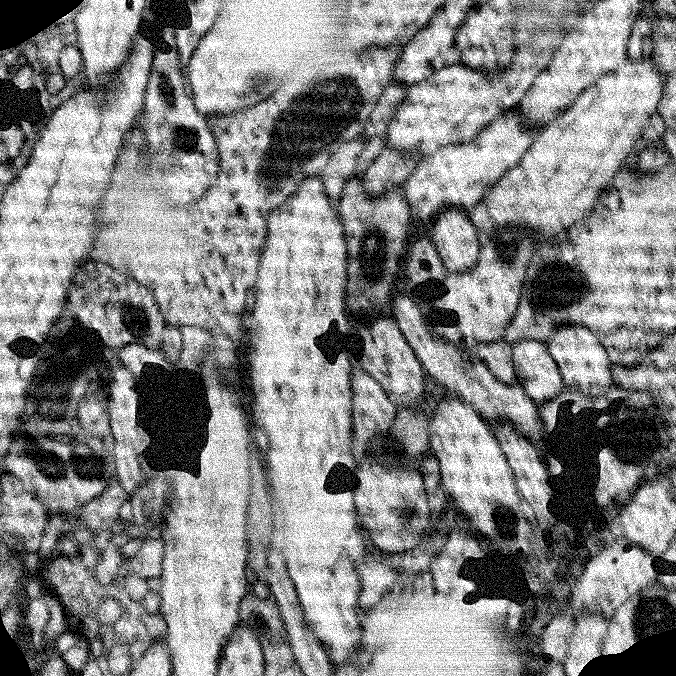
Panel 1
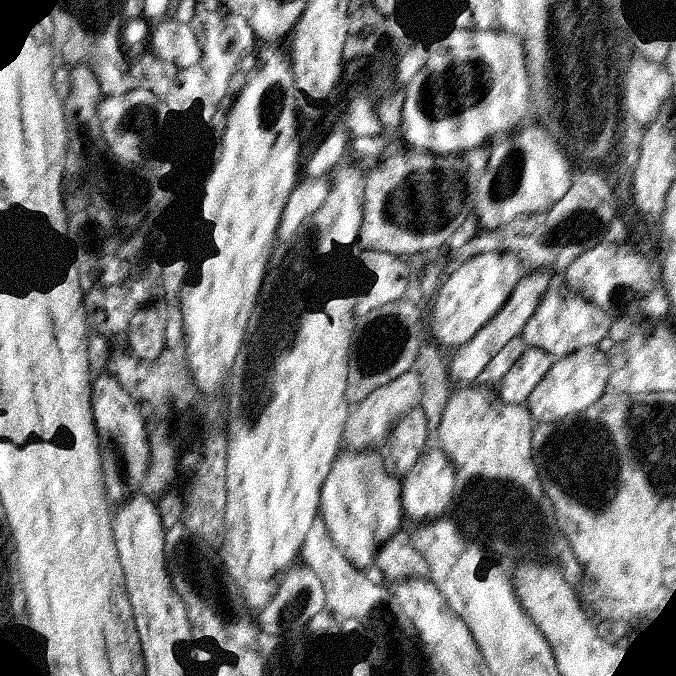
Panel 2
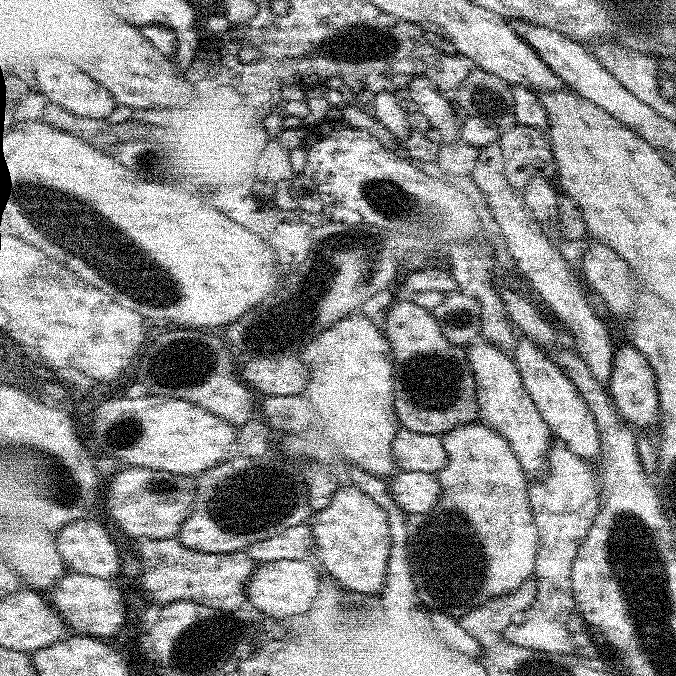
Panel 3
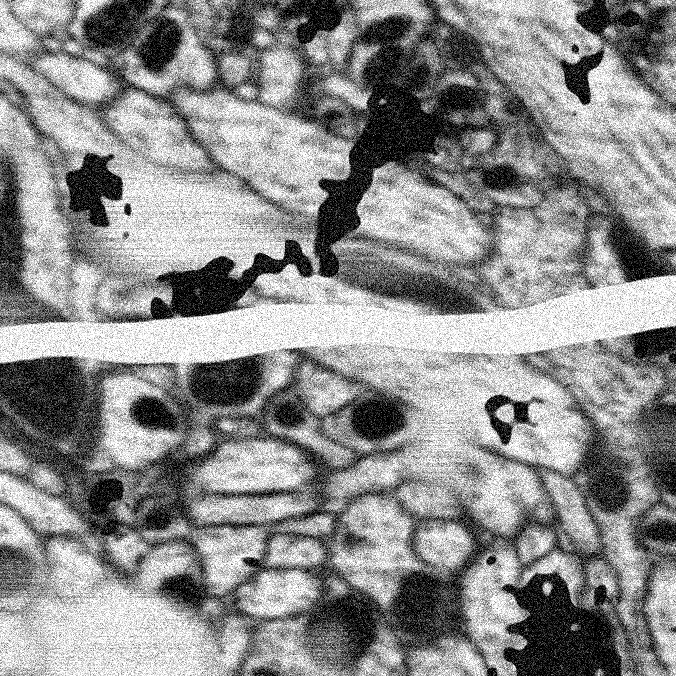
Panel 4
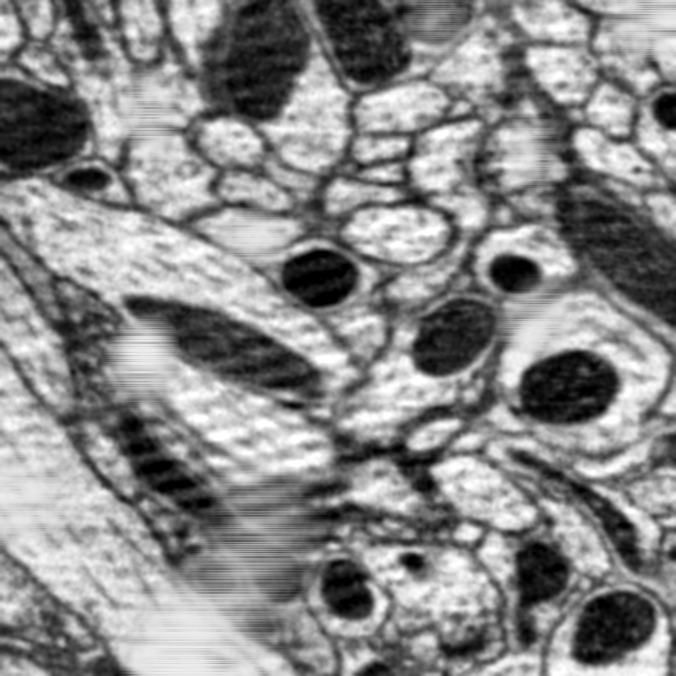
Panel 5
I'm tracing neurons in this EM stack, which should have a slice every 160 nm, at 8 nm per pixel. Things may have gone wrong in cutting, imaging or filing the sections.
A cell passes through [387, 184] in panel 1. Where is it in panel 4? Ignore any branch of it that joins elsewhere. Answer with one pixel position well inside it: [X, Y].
[535, 542]

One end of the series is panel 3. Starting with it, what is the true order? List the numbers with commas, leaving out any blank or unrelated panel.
3, 1, 4, 2, 5

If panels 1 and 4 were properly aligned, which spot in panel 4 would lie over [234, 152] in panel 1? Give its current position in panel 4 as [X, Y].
[613, 392]

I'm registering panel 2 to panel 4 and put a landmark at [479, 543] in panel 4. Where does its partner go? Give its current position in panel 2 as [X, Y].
[410, 502]

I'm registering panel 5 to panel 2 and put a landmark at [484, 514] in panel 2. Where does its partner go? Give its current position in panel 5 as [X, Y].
[257, 84]

